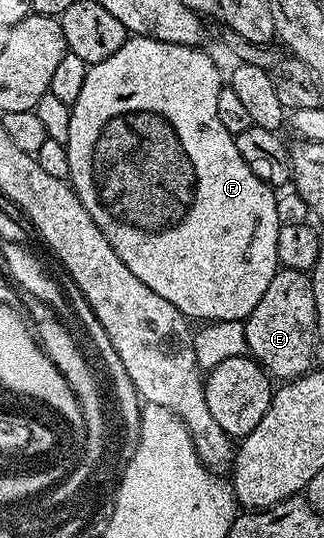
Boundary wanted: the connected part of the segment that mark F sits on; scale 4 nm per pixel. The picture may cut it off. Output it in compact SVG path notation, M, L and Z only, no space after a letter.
M129 37L128 41L122 44L122 48L114 52L114 56L106 56L106 60L88 67L86 84L83 85L76 103L71 106L70 136L66 143L70 185L78 200L93 217L94 224L101 229L110 246L114 248L114 252L151 291L174 304L174 307L189 319L204 318L200 320L208 322L243 320L250 312L254 312L258 300L262 300L262 292L270 288L270 280L274 280L278 269L278 232L282 225L280 210L276 207L277 191L258 176L254 176L254 172L250 172L250 164L246 164L246 160L238 156L235 137L218 120L218 96L221 87L220 70L204 48L166 44L153 38Z

